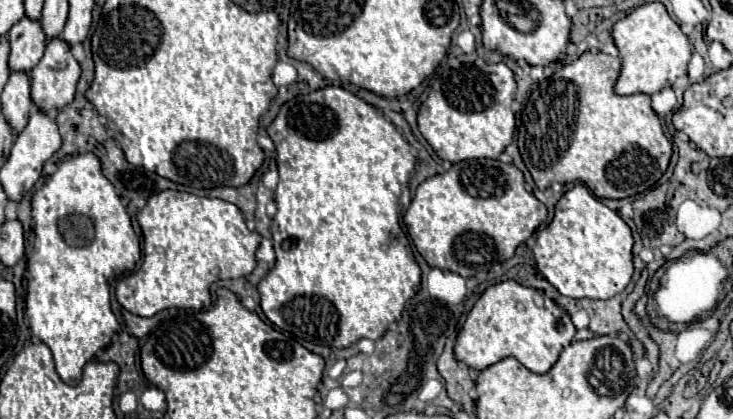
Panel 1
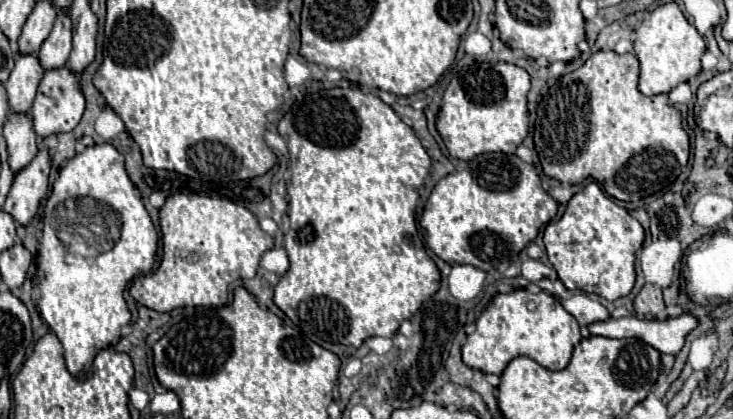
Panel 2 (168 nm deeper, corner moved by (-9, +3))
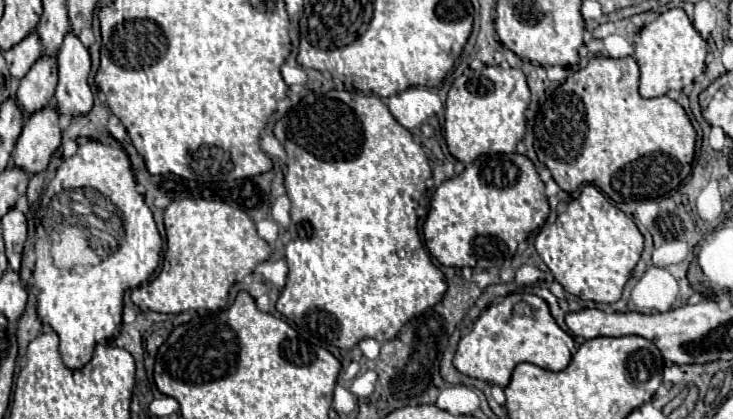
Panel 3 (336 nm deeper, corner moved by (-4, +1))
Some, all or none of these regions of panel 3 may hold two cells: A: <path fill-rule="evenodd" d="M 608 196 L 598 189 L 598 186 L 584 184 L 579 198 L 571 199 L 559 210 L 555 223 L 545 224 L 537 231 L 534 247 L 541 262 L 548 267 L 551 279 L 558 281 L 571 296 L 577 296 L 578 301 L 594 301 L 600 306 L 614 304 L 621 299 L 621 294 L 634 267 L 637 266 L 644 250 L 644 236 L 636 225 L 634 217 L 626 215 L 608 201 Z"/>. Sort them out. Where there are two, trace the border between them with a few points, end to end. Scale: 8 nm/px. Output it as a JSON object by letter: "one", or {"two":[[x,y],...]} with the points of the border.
{"A":"one"}

